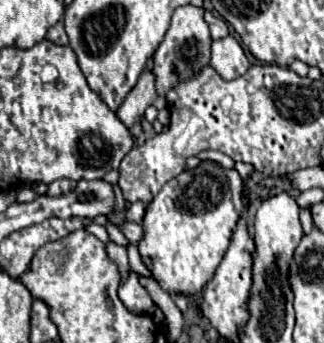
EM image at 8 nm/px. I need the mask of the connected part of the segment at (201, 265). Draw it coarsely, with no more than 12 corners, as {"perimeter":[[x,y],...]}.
{"perimeter":[[205,160],[149,202],[137,246],[169,294],[213,278],[243,210]]}

